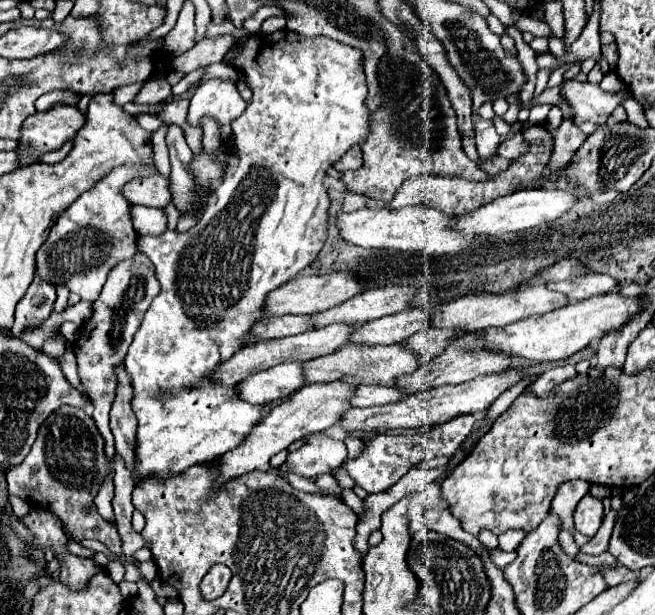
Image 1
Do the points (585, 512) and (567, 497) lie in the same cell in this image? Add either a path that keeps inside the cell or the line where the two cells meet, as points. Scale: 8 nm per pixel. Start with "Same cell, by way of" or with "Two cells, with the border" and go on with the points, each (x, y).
Two cells, with the border (589, 494), (584, 495), (580, 499), (579, 505), (576, 505), (573, 522), (576, 531), (583, 533), (585, 536), (592, 537)

